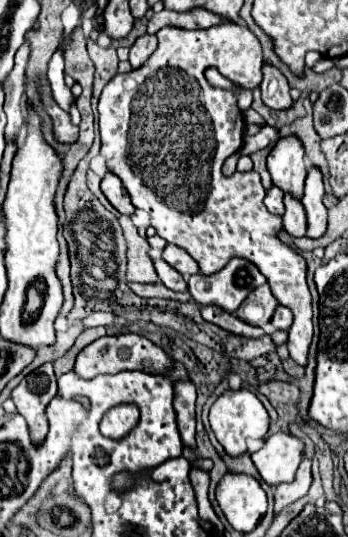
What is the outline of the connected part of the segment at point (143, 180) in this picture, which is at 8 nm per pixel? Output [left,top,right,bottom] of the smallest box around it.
[99,24,313,366]

